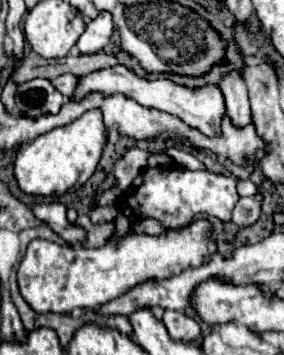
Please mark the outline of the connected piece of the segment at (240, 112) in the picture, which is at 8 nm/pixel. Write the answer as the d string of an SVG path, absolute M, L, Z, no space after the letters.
M229 70L219 84L223 96L225 96L225 106L227 106L227 116L231 116L233 124L247 124L251 120L251 106L249 106L249 96L247 96L247 86L239 70Z

